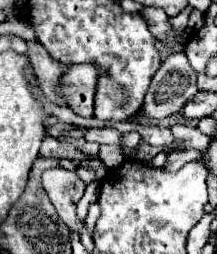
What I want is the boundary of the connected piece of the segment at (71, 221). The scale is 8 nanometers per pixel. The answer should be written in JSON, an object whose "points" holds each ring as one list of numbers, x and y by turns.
{"points":[[51,168,43,172,43,188,49,194,59,218,69,226,71,232,81,234,83,224,77,218,75,206,83,196,85,184,77,178,77,174,65,168]]}

